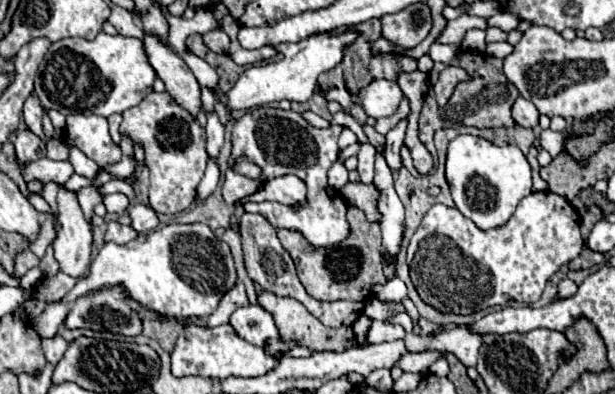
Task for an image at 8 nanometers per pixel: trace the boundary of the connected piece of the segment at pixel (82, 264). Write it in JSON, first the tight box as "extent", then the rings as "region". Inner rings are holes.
{"extent":[55,186,91,276],"region":[[[59,186],[59,234],[55,240],[55,258],[61,272],[69,276],[85,276],[91,266],[91,226],[85,220],[77,194]]]}

